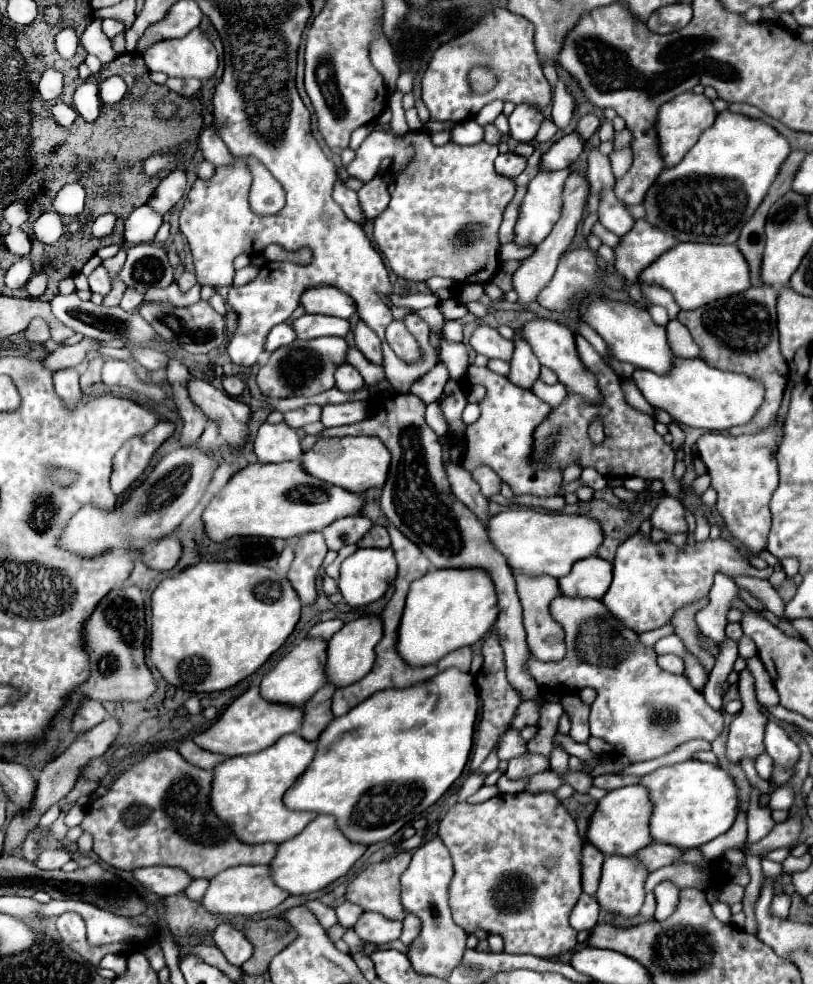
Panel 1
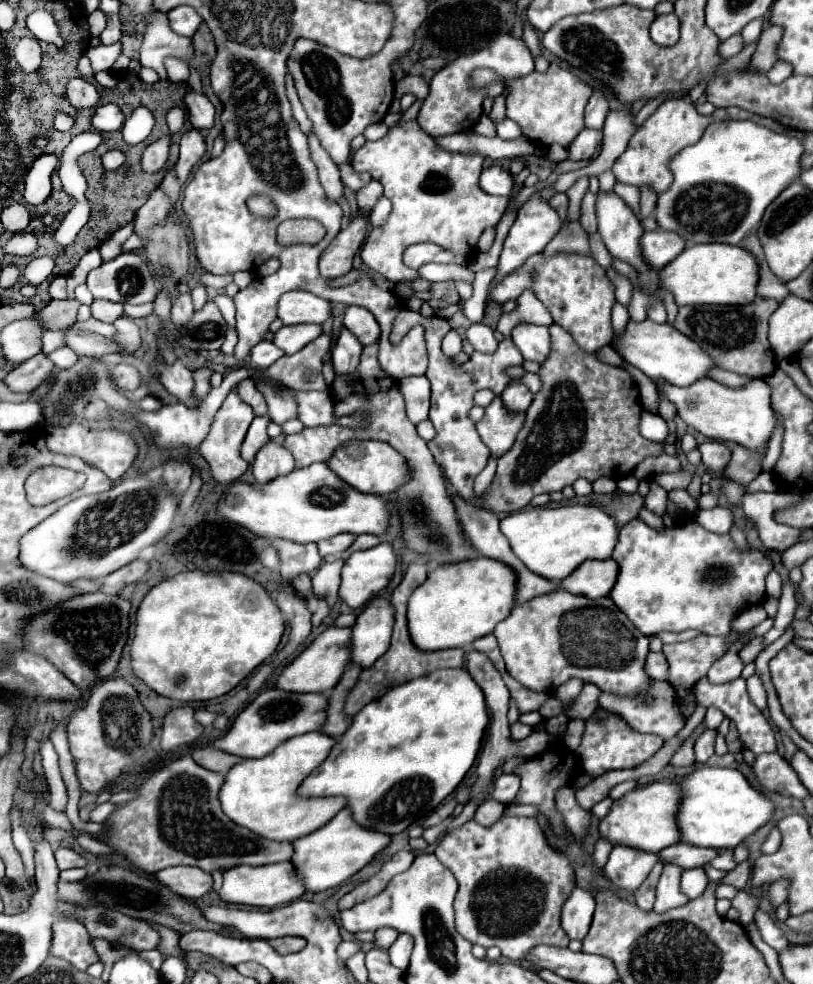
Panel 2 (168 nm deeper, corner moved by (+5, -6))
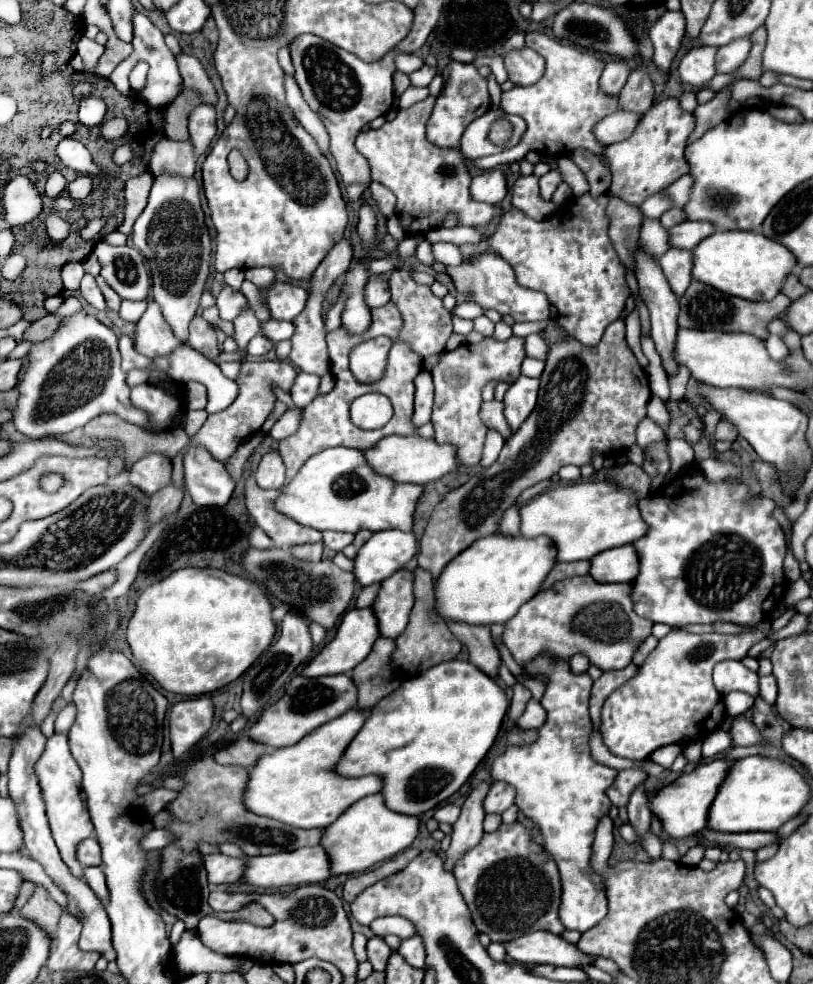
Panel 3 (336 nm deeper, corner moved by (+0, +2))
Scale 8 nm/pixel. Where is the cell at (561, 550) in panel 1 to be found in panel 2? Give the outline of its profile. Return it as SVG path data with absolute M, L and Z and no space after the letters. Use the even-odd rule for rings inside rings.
M573 505L559 509L525 509L501 519L501 531L513 553L537 575L549 581L565 579L587 559L609 559L617 543L615 519L591 505Z

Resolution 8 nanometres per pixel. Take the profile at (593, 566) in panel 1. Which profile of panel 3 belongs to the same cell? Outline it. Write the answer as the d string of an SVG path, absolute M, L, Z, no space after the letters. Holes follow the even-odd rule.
M632 545L608 549L590 559L590 575L600 583L632 583L640 571L640 559Z

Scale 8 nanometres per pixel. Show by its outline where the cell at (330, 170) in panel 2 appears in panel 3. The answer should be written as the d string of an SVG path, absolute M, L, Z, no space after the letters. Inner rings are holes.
M284 75L284 89L286 89L286 103L288 107L292 109L294 117L300 121L300 125L316 139L320 151L328 155L328 133L324 129L324 123L320 121L320 117L308 107L308 103L302 99L302 93L300 93L300 87L296 85L294 77L292 75Z

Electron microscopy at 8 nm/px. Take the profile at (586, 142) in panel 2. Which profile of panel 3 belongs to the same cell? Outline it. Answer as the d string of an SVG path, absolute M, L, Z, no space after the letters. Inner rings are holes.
M616 111L608 117L604 117L596 127L594 127L594 135L596 139L600 139L600 143L604 147L624 141L628 135L632 135L632 129L636 129L636 125L640 123L642 113L630 113L630 111Z

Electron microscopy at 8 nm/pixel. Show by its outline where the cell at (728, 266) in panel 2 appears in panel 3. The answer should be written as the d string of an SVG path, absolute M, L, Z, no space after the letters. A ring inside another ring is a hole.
M716 231L700 241L692 253L694 279L716 287L722 293L732 293L750 301L774 299L780 293L786 277L796 267L796 257L788 249L754 231Z

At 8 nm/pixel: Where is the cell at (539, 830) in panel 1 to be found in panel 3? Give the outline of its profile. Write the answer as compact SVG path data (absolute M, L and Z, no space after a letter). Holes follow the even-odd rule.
M520 823L512 825L500 825L498 831L486 833L482 841L470 849L454 867L454 877L458 881L458 889L464 895L472 921L480 933L486 933L492 941L504 943L510 939L516 939L520 935L532 933L532 931L550 931L560 935L564 925L558 919L558 905L560 905L560 873L556 863L550 859L550 855L530 839L528 831Z

